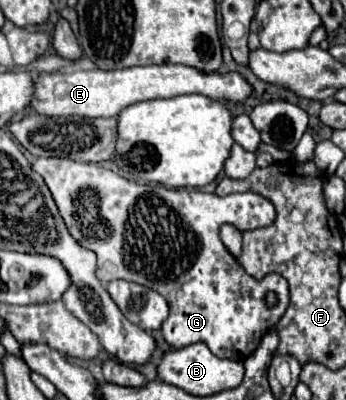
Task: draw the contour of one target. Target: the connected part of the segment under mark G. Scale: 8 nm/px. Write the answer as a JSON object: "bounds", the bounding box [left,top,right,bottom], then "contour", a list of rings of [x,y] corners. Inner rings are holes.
{"bounds":[32,157,290,361],"contour":[[[60,157],[36,159],[32,169],[44,177],[70,235],[98,255],[98,279],[102,283],[116,279],[132,281],[158,291],[168,301],[170,315],[162,323],[162,335],[170,347],[180,349],[192,343],[204,343],[216,357],[244,361],[256,351],[264,333],[268,333],[286,313],[290,303],[286,279],[277,273],[270,273],[260,281],[250,277],[224,247],[218,233],[220,225],[224,223],[232,223],[240,231],[270,225],[276,213],[272,203],[262,195],[248,191],[218,197],[198,189],[166,189],[154,183],[136,183],[124,179],[114,171],[98,167],[96,163]],[[268,291],[278,295],[278,303],[274,307],[266,305]]]}

